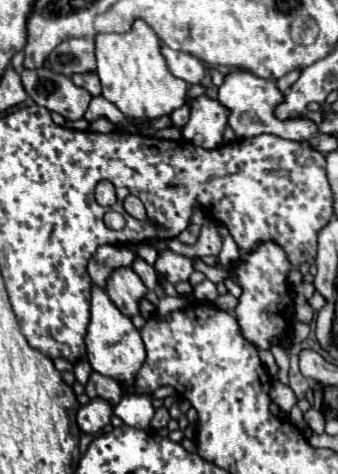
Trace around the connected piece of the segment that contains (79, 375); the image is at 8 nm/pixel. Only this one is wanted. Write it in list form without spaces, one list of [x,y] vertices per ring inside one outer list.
[[[82,358],[82,360],[78,360],[78,362],[74,364],[75,378],[80,384],[86,384],[90,372],[92,372],[92,368],[90,368],[90,362],[88,362],[86,358]]]

